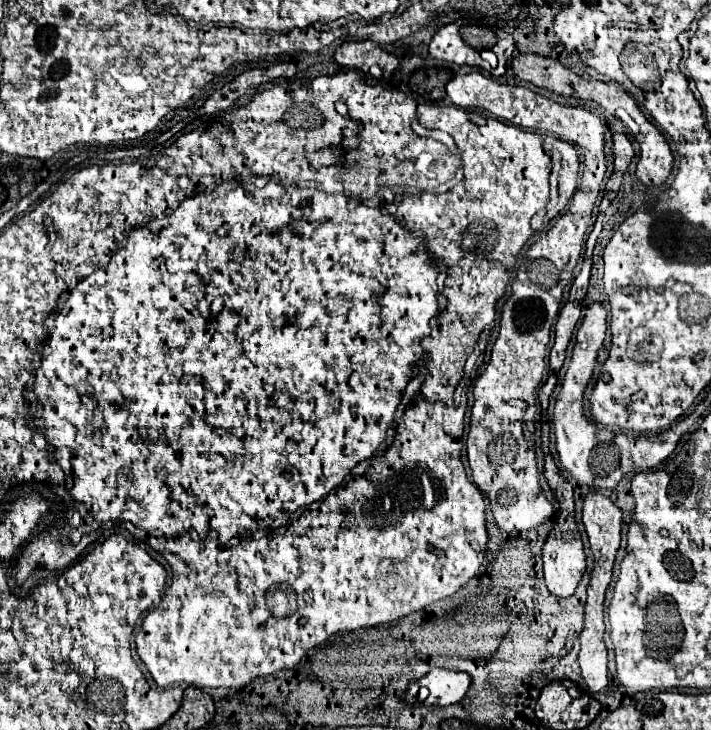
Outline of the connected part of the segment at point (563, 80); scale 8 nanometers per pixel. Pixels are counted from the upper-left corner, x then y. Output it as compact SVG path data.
M519 54L511 60L511 68L515 76L519 76L525 82L531 82L539 88L555 90L563 96L571 96L571 84L567 82L569 74L565 68L561 70L561 64L541 54Z

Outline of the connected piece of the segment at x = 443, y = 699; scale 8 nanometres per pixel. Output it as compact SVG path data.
M435 668L431 672L427 672L425 676L421 676L419 680L409 682L405 702L411 704L411 694L415 694L415 688L425 686L425 688L429 688L429 696L425 702L427 706L457 704L465 696L469 684L471 684L471 678L465 672Z

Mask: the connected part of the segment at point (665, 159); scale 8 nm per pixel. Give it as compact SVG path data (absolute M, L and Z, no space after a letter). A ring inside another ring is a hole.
M637 120L639 134L635 140L641 146L639 162L637 162L637 178L645 186L659 186L667 180L673 168L673 154L663 138L663 134L649 122L649 120Z

